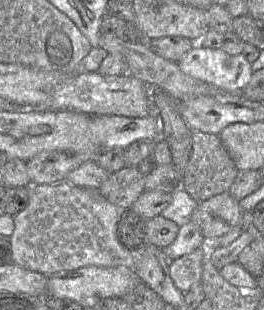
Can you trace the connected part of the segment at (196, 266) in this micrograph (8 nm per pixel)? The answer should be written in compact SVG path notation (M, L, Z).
M207 245L190 254L170 261L169 272L174 285L186 293L195 285L201 283L202 264L207 256Z

